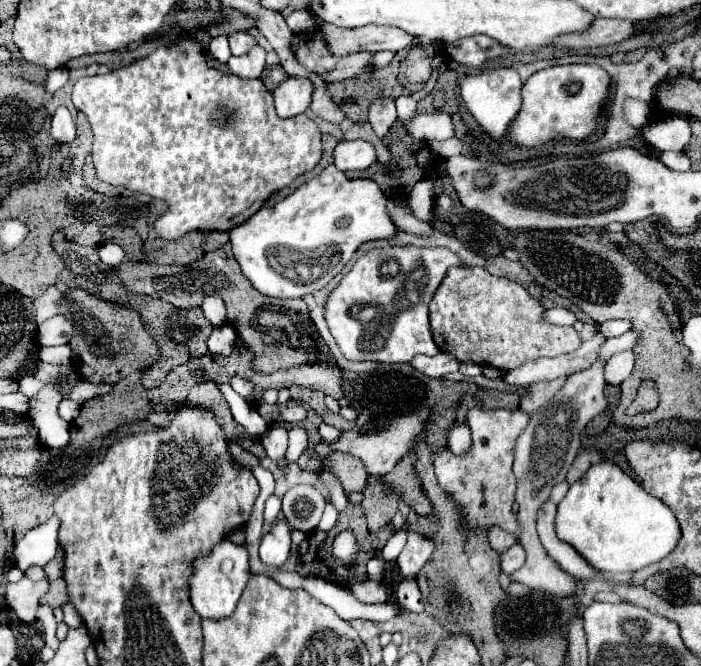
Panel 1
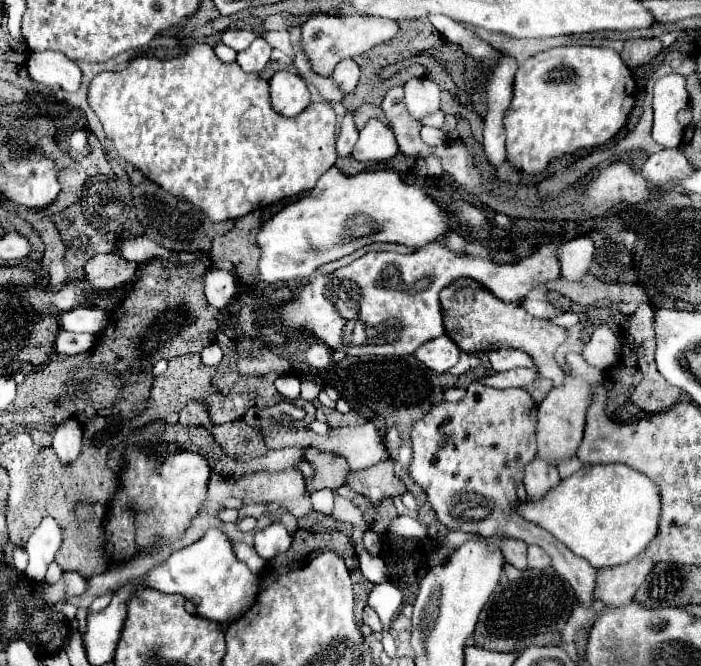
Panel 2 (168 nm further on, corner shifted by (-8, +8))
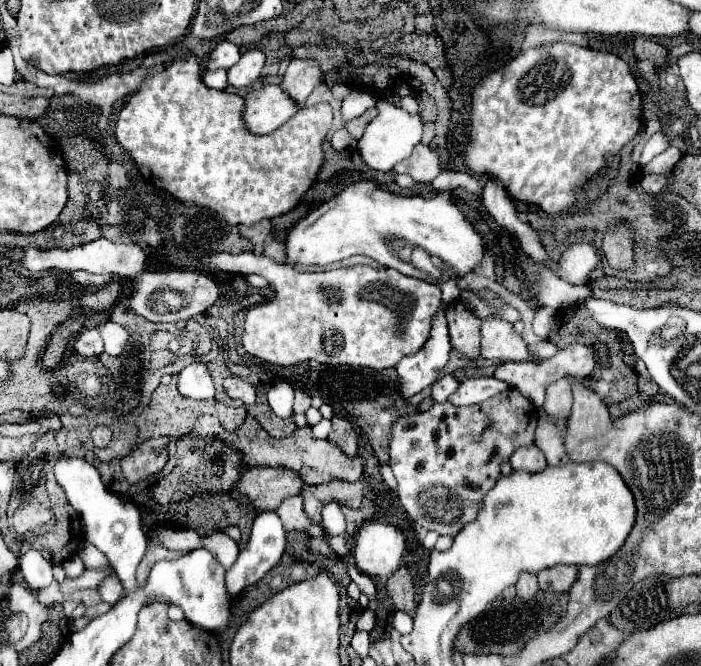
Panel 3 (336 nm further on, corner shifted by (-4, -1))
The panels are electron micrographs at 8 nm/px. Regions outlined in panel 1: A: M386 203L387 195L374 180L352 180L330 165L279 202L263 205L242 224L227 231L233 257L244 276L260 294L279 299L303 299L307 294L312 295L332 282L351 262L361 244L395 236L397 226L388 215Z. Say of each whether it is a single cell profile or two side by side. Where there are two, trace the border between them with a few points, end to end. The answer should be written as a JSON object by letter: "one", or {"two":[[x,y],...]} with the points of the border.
{"A":"one"}

